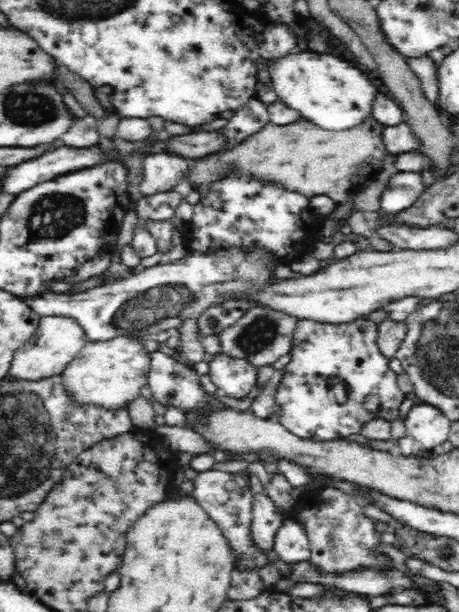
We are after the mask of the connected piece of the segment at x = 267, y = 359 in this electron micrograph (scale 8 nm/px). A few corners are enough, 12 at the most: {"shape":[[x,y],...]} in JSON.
{"shape":[[252,306],[216,334],[219,353],[254,365],[291,351],[296,316]]}

